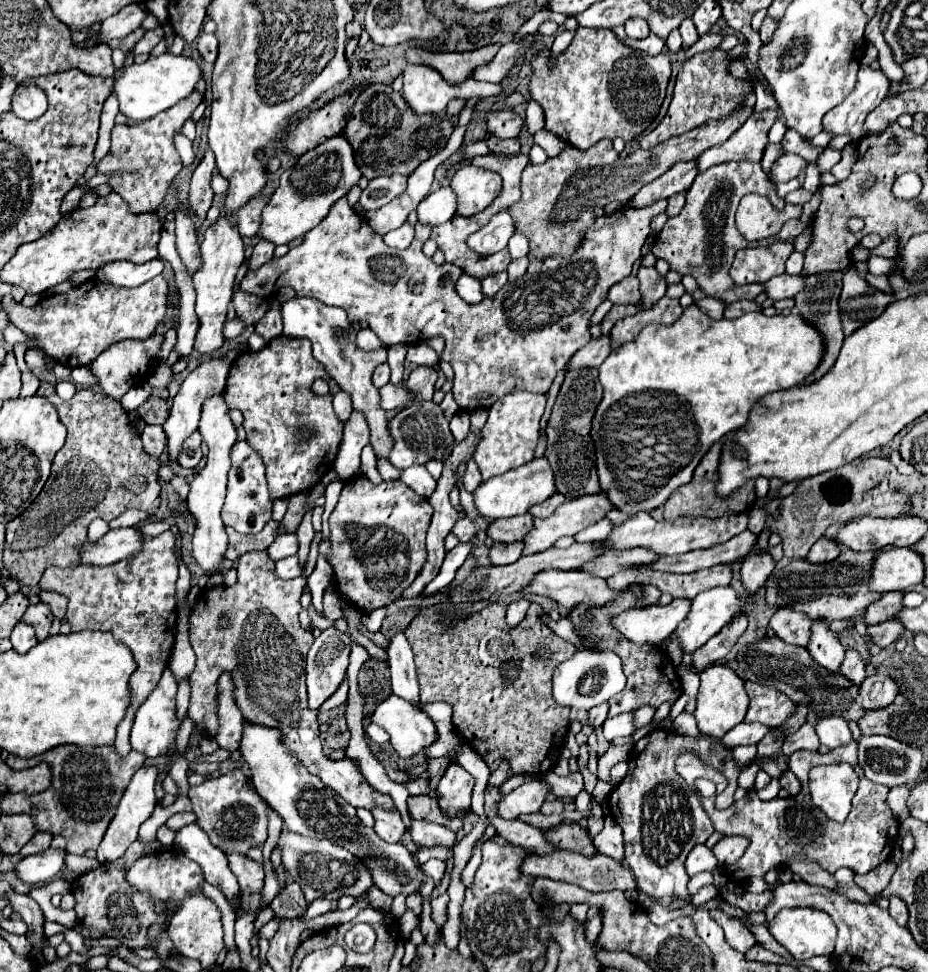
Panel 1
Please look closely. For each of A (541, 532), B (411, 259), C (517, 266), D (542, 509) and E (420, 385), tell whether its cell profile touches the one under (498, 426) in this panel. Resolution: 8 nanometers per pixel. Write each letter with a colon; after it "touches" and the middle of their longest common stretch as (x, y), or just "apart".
A: apart
B: touches (511, 391)
C: apart
D: apart
E: apart

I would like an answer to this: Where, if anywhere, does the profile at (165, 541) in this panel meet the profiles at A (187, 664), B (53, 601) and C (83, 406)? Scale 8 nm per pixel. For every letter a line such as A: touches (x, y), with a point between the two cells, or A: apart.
A: touches (174, 637)
B: touches (62, 594)
C: touches (56, 566)

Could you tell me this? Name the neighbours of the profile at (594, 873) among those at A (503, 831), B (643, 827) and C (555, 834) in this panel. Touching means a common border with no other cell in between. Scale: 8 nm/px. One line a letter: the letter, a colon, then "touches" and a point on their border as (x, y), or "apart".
A: touches (544, 854)
B: touches (633, 874)
C: touches (576, 853)

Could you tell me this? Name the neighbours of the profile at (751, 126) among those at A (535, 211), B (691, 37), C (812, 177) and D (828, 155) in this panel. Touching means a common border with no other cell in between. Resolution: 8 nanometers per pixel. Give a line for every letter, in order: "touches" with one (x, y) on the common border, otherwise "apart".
A: touches (727, 138)
B: apart
C: apart
D: apart

